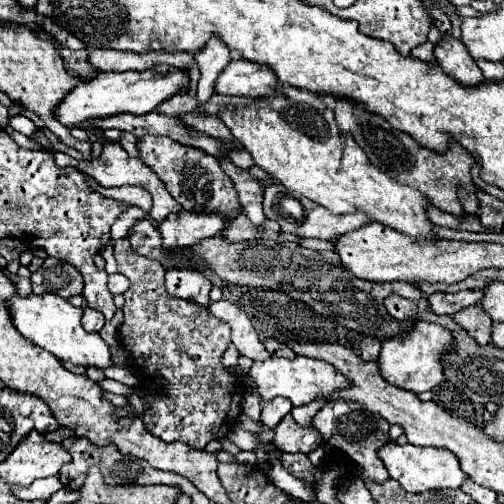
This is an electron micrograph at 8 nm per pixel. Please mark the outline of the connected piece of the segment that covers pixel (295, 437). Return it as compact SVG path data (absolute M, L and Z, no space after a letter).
M287 414L277 426L275 426L275 438L273 438L275 446L281 450L281 452L303 452L303 454L309 454L313 450L317 450L321 444L323 444L323 438L321 434L307 426L299 426L291 414Z

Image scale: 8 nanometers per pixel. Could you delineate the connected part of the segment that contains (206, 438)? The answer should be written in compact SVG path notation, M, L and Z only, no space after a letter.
M127 238L115 242L115 258L119 272L131 280L131 288L123 294L125 322L119 342L129 350L144 382L141 389L147 410L141 420L145 428L165 442L181 440L197 450L211 440L223 440L239 418L245 398L241 378L221 366L223 352L231 342L229 326L211 316L207 308L169 296L163 280L167 270L157 260L137 254Z

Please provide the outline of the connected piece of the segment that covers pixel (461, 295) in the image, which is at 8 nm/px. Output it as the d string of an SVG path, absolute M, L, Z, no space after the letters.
M463 290L463 292L455 292L455 294L431 294L427 300L433 308L435 314L455 314L461 308L473 306L477 302L481 302L483 298L483 290Z

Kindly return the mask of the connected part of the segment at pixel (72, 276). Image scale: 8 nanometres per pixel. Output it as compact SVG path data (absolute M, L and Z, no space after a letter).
M47 256L43 260L43 266L31 276L31 284L33 284L35 294L53 292L61 298L77 296L83 290L83 278L79 270L51 256Z

